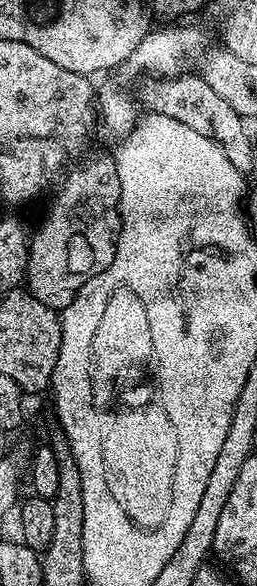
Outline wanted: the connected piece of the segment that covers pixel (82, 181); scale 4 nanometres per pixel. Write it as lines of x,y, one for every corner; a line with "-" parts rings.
112,154
97,155
90,163
81,163
69,171
69,176
61,183
57,196
49,203
45,220
35,227
29,240
29,260
25,270
25,283
28,291
43,305
63,309
83,289
83,285
93,275
115,261
117,234
121,232
121,186
117,172
117,160

